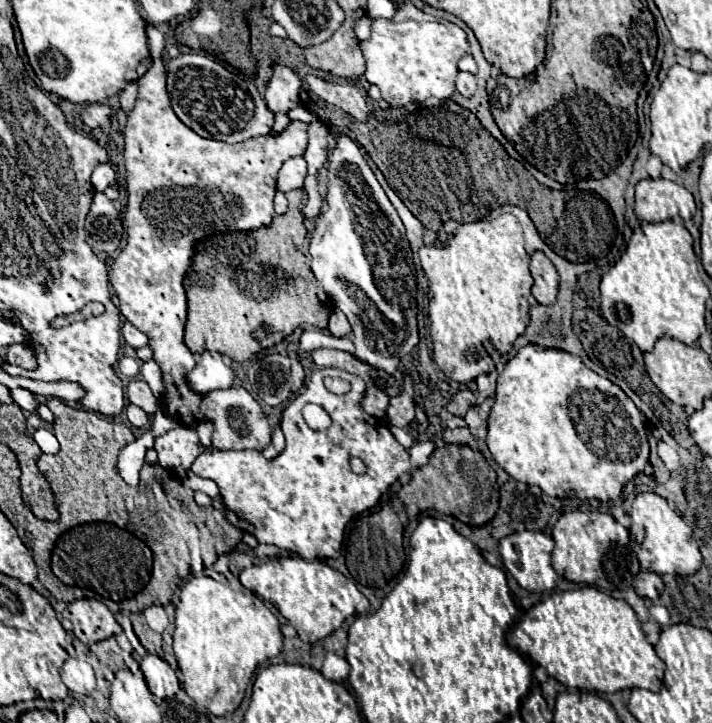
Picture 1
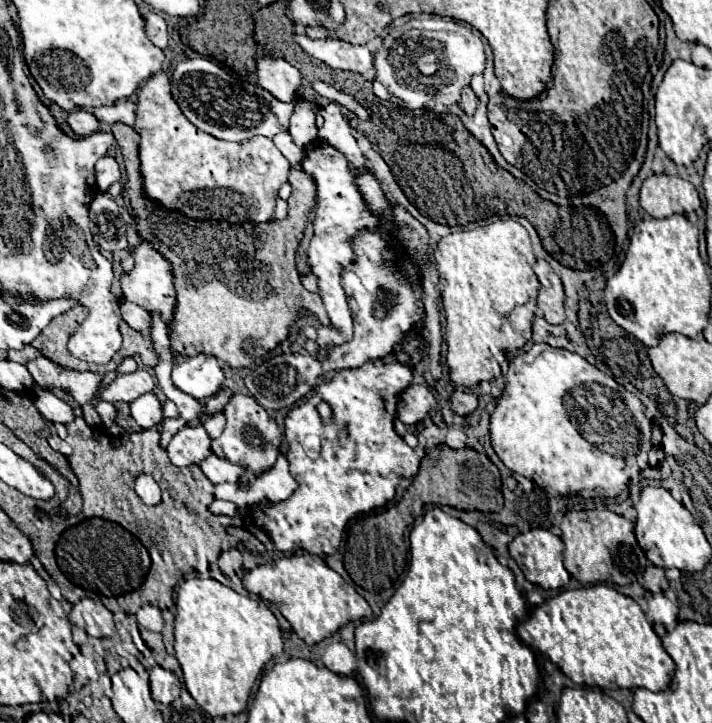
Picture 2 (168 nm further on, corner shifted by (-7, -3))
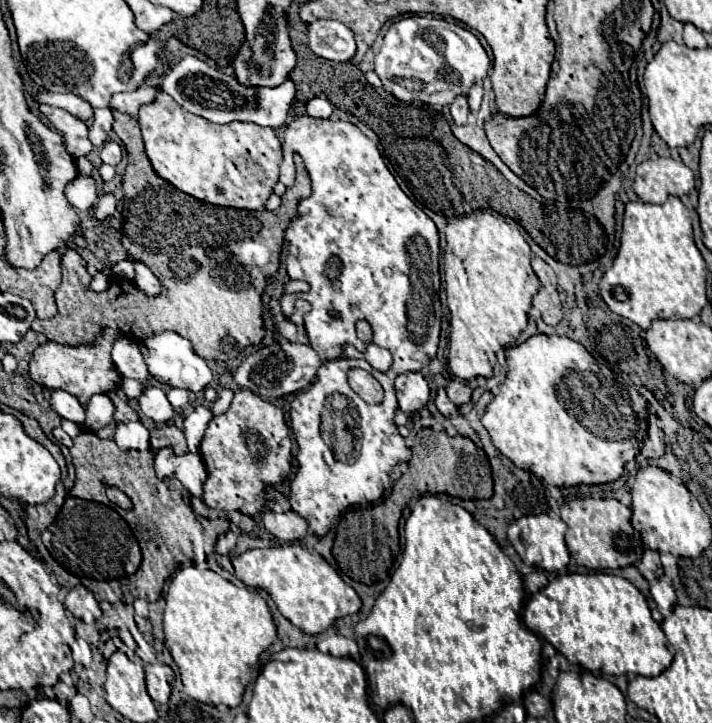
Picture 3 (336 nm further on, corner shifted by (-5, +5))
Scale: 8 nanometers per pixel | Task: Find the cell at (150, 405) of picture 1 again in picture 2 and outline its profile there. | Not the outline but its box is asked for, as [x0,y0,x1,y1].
[98,370,154,402]

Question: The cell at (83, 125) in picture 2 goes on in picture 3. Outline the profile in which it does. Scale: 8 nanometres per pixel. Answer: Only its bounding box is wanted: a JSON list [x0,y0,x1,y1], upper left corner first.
[38,104,92,158]

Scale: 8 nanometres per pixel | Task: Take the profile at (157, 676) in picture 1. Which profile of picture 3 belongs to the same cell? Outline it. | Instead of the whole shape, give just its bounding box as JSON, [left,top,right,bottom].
[146,664,172,704]

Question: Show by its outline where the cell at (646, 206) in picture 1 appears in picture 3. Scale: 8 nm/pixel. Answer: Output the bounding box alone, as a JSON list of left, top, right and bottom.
[634,158,695,204]

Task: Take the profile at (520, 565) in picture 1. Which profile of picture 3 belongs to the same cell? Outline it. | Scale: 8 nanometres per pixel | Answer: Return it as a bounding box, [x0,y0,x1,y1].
[508,514,570,572]

